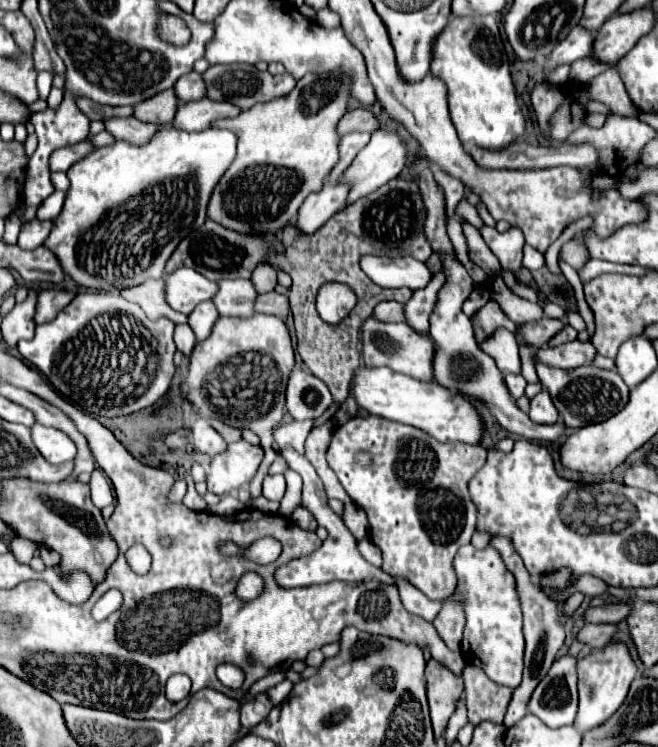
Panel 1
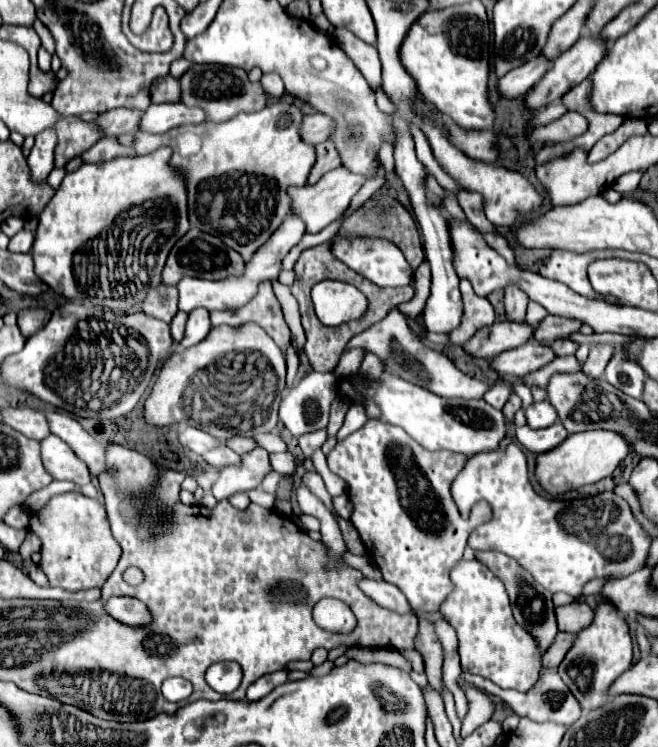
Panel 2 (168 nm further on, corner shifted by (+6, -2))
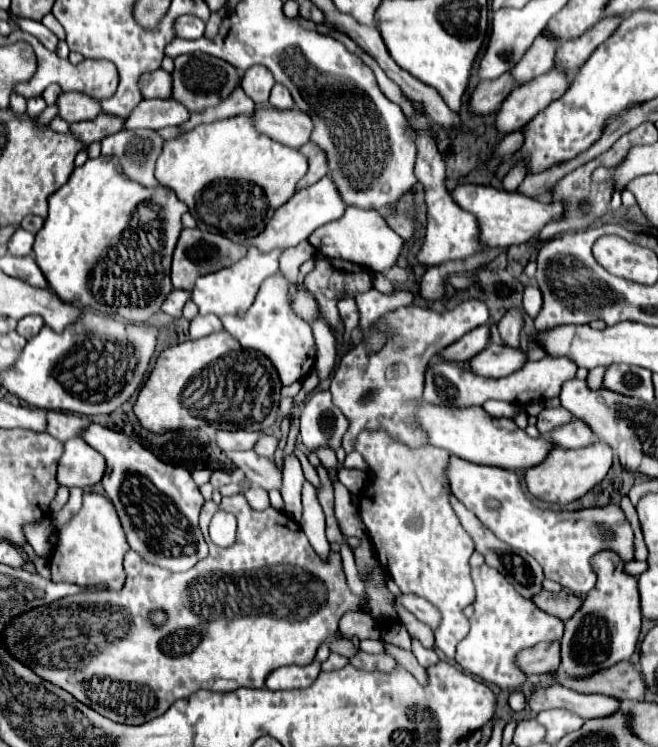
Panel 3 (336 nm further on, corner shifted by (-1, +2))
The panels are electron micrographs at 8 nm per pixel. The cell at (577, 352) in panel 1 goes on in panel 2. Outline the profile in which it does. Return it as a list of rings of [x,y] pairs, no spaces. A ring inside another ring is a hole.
[[[536,341],[528,343],[528,345],[520,345],[508,353],[502,353],[498,357],[494,357],[492,367],[496,373],[510,373],[510,375],[518,375],[524,377],[532,371],[542,369],[544,365],[552,363],[556,359],[556,353],[550,345],[540,345]]]

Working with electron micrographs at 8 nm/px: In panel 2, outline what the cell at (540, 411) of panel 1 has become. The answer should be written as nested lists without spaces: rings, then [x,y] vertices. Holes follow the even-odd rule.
[[[534,401],[524,413],[528,419],[528,427],[532,427],[532,429],[546,429],[558,421],[556,411],[552,409],[552,405],[548,401],[540,401],[540,403]]]

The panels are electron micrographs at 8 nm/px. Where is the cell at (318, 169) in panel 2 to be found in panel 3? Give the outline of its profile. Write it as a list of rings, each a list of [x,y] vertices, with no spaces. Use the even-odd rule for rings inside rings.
[[[301,145],[299,151],[307,157],[309,161],[309,171],[305,173],[305,177],[297,183],[297,189],[303,189],[303,187],[309,187],[313,183],[317,183],[319,179],[323,179],[327,175],[327,159],[325,159],[325,153],[317,147],[317,145]]]

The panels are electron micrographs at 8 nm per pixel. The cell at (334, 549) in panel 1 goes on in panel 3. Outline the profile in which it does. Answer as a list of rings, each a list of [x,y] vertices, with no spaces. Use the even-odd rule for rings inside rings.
[[[403,595],[399,601],[401,601],[403,607],[407,607],[419,621],[427,623],[431,629],[437,629],[439,627],[441,613],[429,601],[425,601],[421,597],[413,597],[413,595]]]

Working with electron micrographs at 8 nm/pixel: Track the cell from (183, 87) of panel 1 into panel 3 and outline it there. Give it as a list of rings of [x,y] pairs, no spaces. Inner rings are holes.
[[[157,69],[153,73],[143,73],[139,77],[139,91],[143,99],[155,99],[155,97],[169,99],[171,97],[171,73],[163,69]]]

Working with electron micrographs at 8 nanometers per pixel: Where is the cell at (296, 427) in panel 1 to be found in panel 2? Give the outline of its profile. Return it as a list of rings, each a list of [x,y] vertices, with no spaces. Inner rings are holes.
[[[308,471],[308,473],[302,475],[302,481],[304,481],[304,483],[306,483],[314,493],[318,493],[318,497],[320,497],[320,499],[330,507],[330,511],[332,511],[332,499],[328,497],[328,491],[324,489],[324,483],[320,481],[320,475]]]

